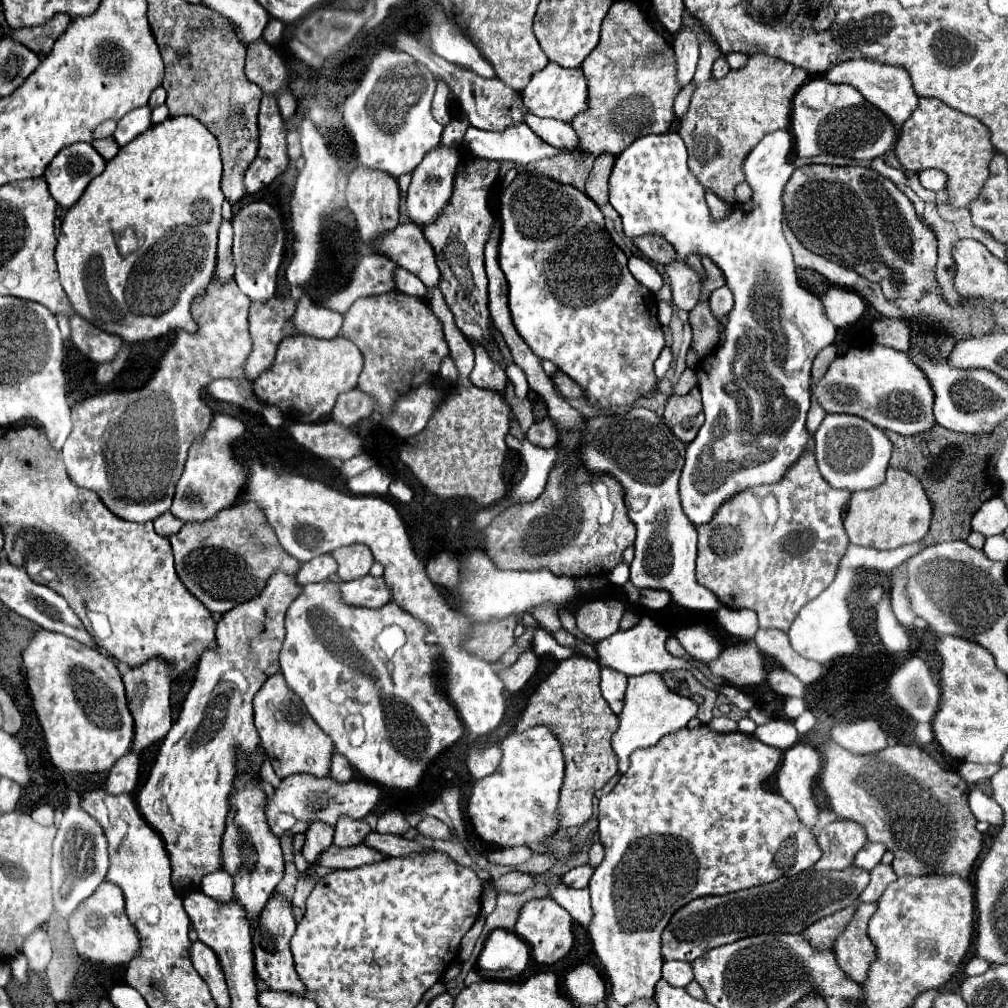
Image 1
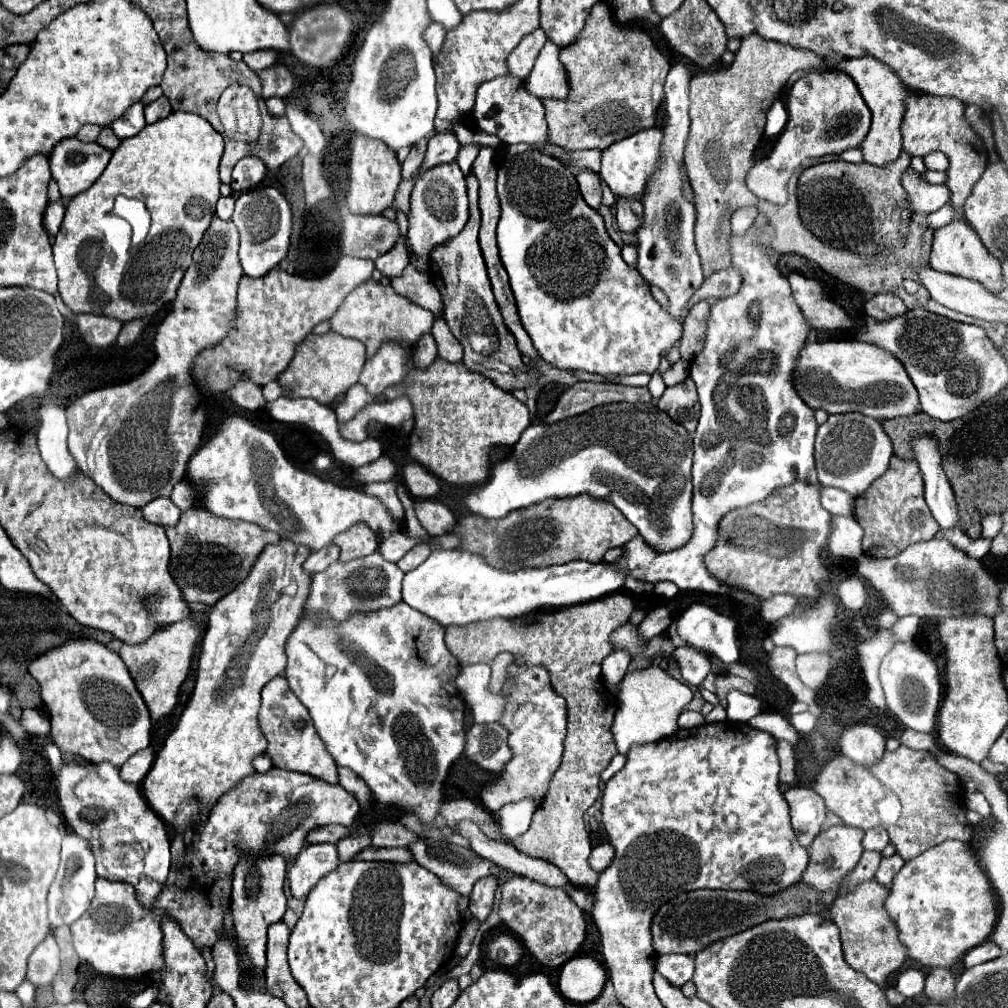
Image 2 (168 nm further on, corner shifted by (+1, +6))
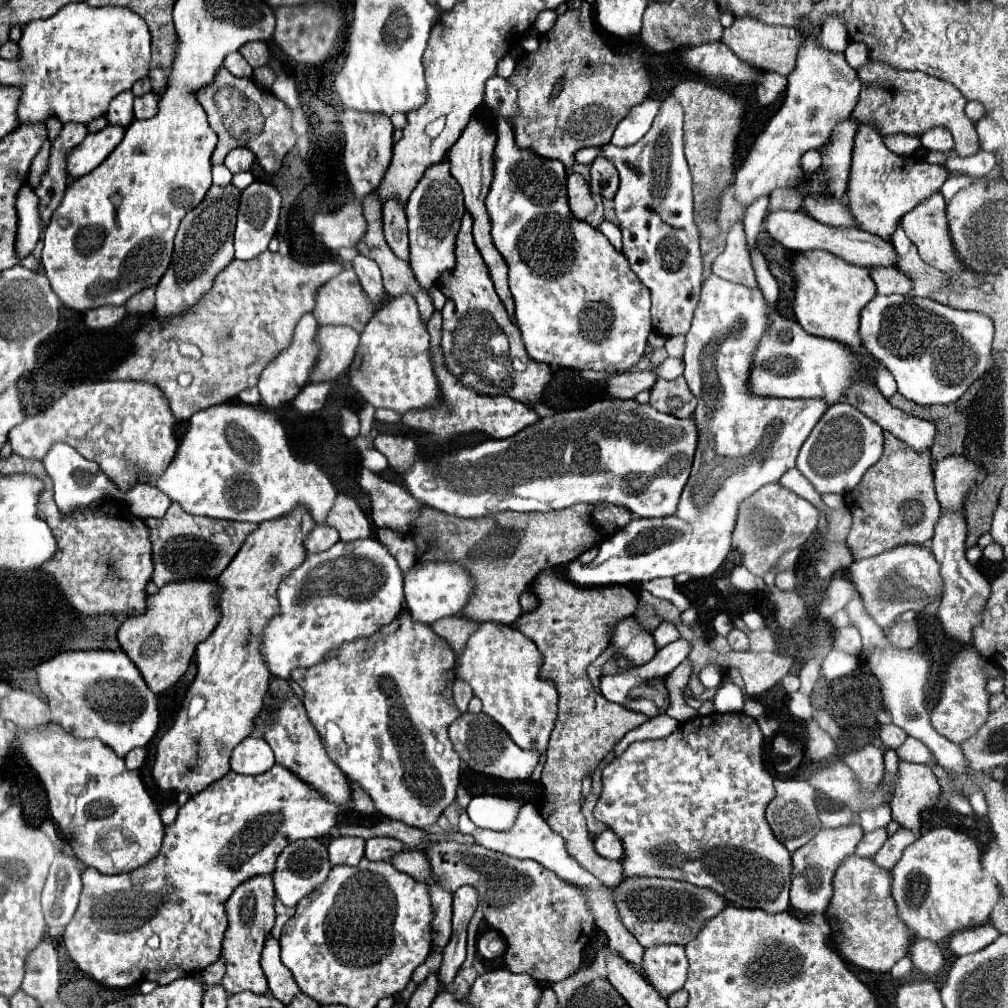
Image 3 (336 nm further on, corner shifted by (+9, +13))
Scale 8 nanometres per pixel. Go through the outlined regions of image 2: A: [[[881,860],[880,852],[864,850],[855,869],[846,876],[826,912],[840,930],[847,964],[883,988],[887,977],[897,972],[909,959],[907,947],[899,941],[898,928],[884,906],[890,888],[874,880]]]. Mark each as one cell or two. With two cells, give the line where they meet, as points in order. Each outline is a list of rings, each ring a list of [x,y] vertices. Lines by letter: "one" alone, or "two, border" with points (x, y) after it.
A: two, border (873, 879), (864, 879), (846, 892), (838, 893)

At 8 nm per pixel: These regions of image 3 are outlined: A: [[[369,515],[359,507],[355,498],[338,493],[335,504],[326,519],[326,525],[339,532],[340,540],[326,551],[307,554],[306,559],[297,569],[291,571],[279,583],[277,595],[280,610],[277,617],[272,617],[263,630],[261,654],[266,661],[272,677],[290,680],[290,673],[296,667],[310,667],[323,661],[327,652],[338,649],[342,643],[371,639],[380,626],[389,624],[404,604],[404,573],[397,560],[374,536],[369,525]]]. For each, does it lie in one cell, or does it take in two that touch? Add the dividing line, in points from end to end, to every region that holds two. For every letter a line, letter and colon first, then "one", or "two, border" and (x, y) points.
A: two, border (373, 536), (348, 542), (339, 540)

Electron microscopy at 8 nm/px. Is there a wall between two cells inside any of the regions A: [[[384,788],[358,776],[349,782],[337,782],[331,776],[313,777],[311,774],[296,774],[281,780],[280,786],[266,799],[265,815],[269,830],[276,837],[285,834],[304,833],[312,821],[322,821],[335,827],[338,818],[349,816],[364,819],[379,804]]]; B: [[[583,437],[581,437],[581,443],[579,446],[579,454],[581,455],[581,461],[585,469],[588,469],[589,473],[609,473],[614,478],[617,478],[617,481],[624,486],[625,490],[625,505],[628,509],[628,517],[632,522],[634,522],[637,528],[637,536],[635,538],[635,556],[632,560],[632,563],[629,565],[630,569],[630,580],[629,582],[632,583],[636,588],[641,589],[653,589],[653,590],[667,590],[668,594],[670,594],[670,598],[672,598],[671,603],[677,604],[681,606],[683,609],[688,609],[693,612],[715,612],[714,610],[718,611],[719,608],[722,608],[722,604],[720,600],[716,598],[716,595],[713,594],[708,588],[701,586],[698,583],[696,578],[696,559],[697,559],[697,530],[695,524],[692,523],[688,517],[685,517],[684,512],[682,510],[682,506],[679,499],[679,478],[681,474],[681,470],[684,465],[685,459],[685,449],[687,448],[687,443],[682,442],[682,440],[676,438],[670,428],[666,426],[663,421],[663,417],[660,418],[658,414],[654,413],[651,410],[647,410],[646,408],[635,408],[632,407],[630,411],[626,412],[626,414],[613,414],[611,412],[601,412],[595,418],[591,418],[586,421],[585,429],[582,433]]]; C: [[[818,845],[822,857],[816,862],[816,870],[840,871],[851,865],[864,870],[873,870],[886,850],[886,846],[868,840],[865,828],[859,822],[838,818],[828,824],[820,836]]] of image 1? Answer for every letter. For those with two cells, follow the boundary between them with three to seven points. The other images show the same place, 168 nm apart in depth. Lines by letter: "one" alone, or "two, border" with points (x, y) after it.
A: one
B: one
C: two, border (868, 840), (854, 855), (853, 864)

